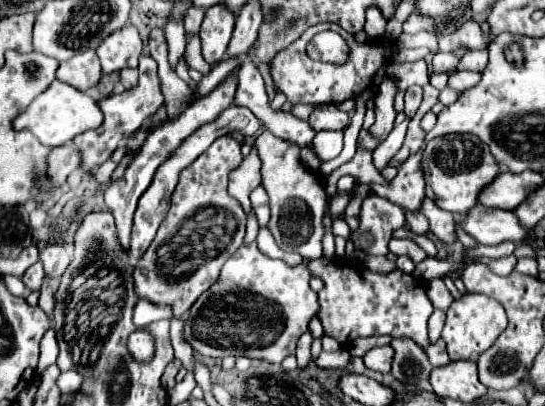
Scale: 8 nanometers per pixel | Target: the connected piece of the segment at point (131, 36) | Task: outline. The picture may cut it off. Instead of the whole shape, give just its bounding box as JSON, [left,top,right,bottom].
[96,24,142,74]

